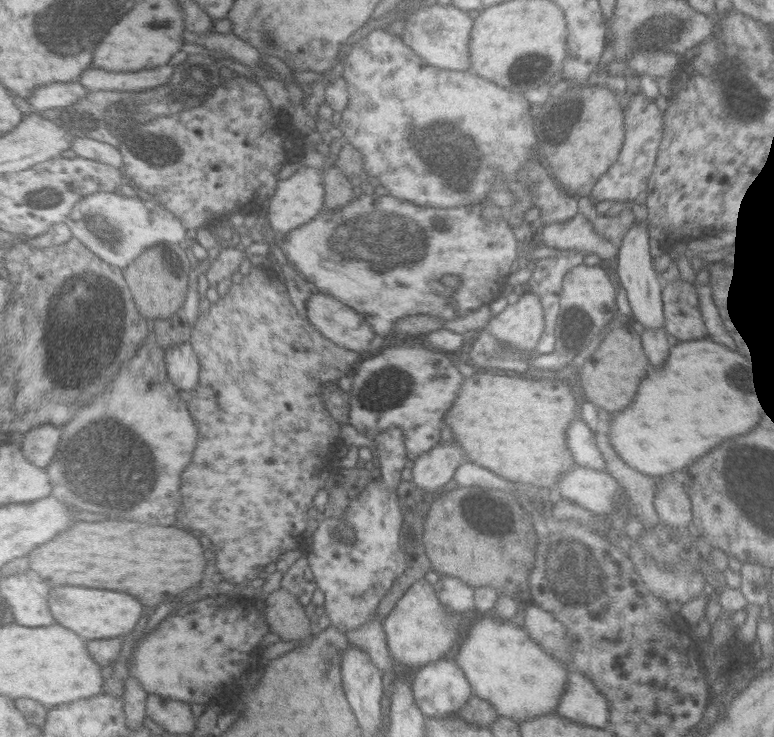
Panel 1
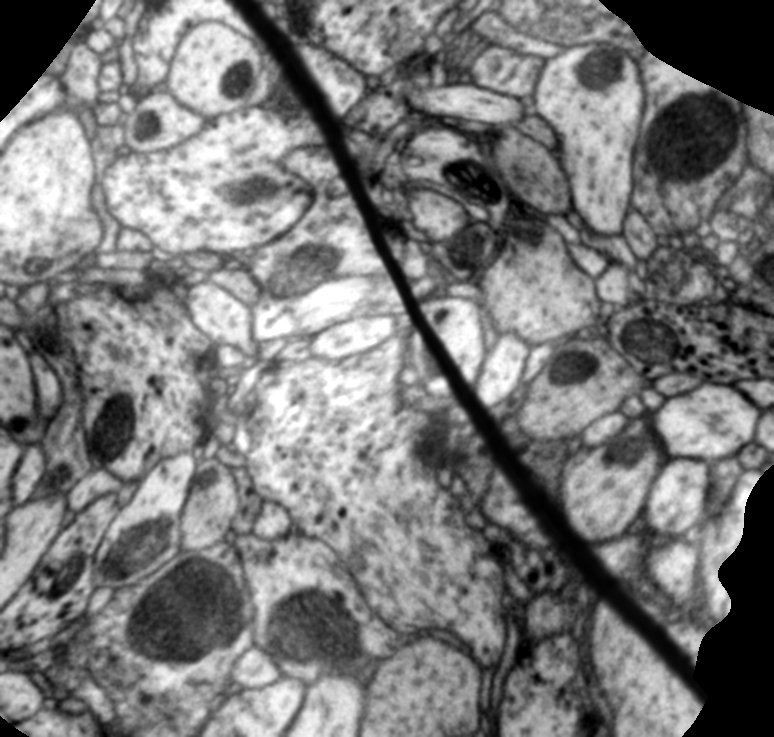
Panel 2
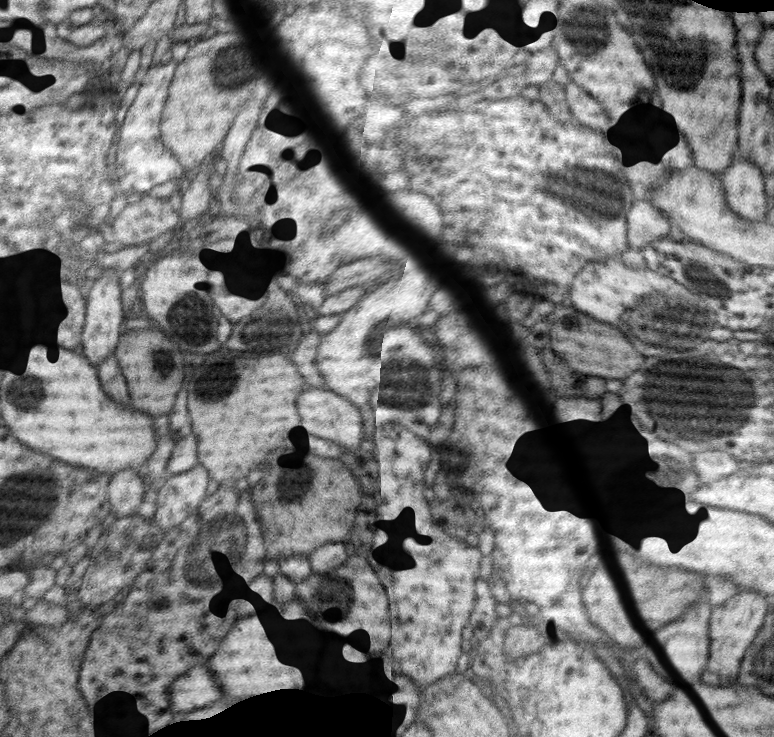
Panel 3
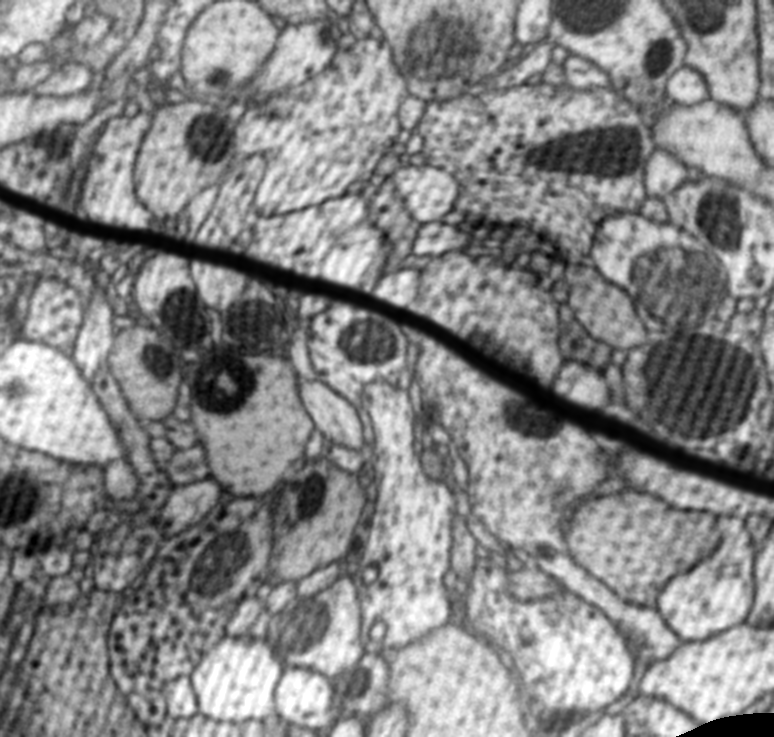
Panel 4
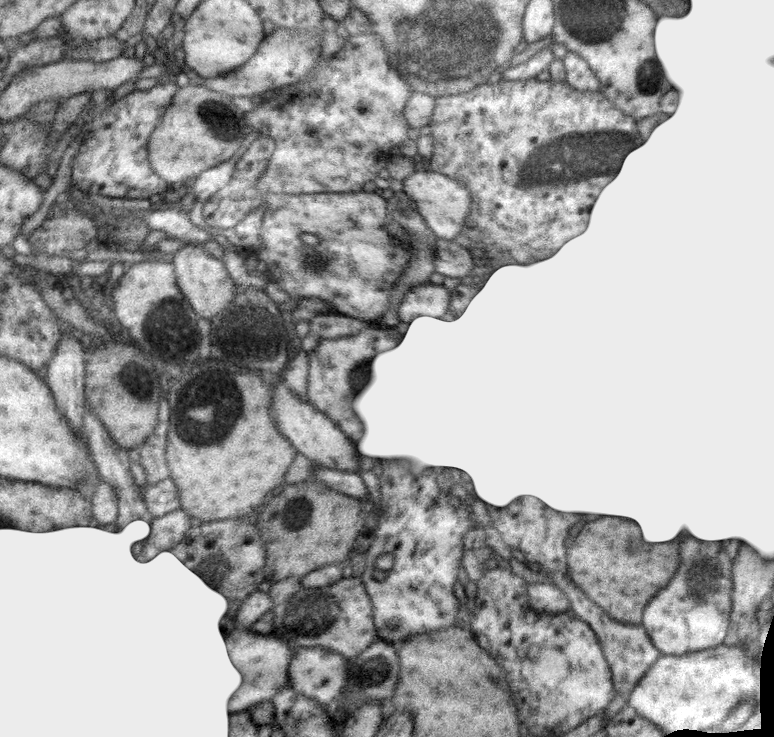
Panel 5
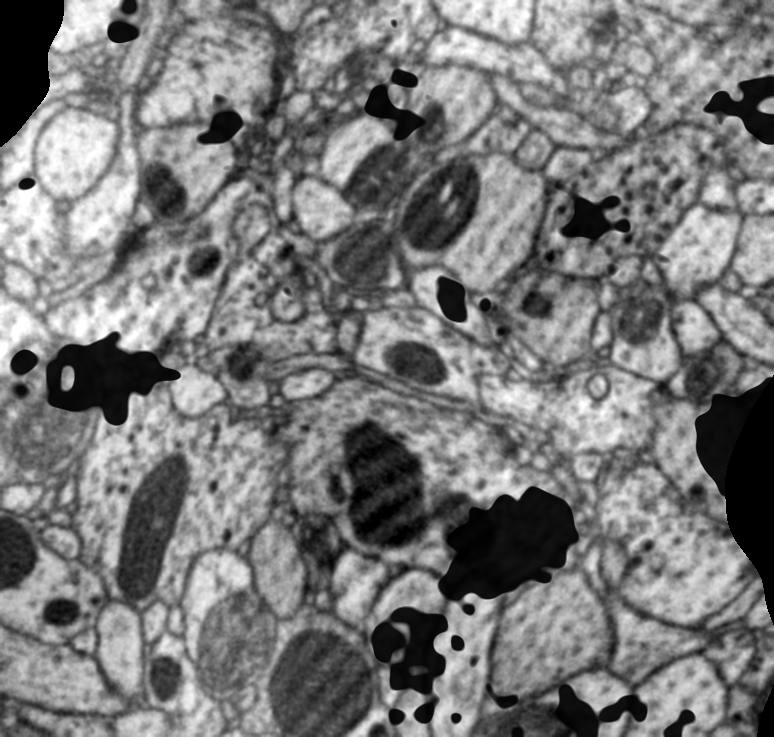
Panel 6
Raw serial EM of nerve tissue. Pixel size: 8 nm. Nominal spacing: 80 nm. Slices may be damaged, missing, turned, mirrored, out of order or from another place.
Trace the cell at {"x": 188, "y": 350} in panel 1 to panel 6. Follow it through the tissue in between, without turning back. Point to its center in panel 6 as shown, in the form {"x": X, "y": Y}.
{"x": 356, "y": 580}

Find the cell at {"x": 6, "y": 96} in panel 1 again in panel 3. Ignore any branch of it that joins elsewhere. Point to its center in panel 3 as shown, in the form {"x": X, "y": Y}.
{"x": 743, "y": 190}

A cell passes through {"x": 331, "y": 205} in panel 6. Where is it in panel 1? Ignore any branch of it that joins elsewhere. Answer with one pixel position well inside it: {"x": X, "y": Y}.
{"x": 521, "y": 325}

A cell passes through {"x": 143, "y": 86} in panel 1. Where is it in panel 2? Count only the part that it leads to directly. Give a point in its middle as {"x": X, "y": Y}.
{"x": 50, "y": 390}

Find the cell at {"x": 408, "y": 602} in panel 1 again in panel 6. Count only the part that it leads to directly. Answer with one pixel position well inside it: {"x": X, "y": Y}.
{"x": 644, "y": 342}

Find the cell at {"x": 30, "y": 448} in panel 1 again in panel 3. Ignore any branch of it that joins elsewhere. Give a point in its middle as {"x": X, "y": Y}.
{"x": 714, "y": 465}

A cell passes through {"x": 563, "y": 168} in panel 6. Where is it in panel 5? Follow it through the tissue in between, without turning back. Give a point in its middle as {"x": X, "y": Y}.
{"x": 165, "y": 531}

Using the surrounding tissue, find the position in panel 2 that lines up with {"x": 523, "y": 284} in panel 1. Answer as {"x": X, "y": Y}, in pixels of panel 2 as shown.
{"x": 397, "y": 204}

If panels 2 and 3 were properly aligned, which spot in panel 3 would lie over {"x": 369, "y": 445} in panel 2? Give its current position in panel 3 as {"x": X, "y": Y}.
{"x": 516, "y": 414}

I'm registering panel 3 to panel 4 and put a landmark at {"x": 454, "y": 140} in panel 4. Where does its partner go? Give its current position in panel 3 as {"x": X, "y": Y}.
{"x": 438, "y": 154}

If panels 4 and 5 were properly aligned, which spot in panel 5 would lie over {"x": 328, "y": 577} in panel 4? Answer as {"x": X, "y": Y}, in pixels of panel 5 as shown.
{"x": 334, "y": 576}

